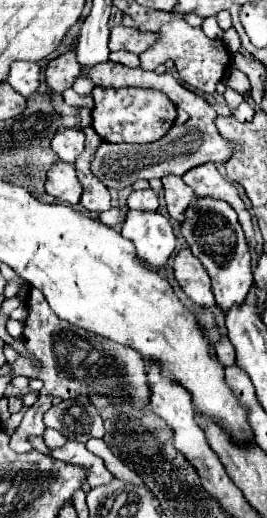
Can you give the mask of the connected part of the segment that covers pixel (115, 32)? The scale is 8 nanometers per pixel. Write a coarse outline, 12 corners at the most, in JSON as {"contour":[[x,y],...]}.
{"contour":[[125,26],[111,28],[109,48],[141,54],[157,34]]}

